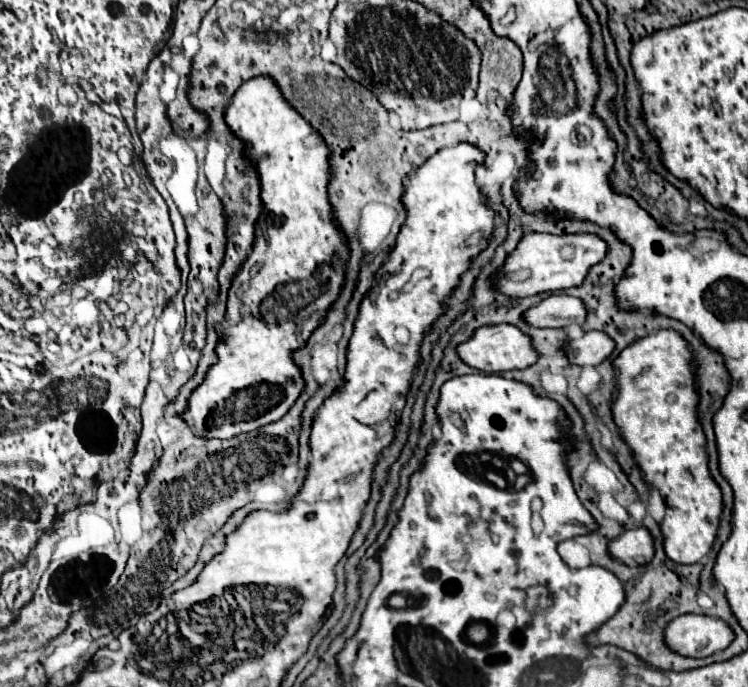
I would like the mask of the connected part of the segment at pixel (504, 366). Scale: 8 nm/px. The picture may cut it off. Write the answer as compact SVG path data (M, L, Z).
M497 324L497 326L481 326L473 332L473 336L461 344L457 344L457 356L471 368L477 368L487 374L497 374L515 368L527 368L537 362L537 352L531 348L531 338L525 336L517 326Z

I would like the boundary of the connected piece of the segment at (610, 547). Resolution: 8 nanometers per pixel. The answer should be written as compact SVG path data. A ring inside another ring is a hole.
M645 528L627 530L607 544L607 552L613 556L613 560L629 568L643 566L653 558L653 538Z

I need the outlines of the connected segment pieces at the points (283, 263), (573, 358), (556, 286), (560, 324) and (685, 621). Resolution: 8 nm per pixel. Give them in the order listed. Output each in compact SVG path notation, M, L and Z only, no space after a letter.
M263 76L243 82L225 108L225 124L245 144L245 156L257 162L263 210L257 220L253 248L245 258L245 264L241 264L237 270L237 276L233 276L231 288L227 292L225 318L215 326L217 334L225 336L215 348L217 362L207 370L205 380L191 392L189 406L181 414L195 436L203 440L233 438L241 432L251 432L259 426L271 424L287 414L303 390L301 370L291 362L291 352L305 346L309 334L323 322L329 304L337 298L343 286L345 264L349 258L345 236L333 222L333 212L327 198L327 144L285 102L275 82Z
M585 332L577 340L569 340L567 358L577 366L597 366L613 350L613 340L603 332Z
M523 234L517 248L505 258L501 270L491 278L493 290L511 298L533 296L539 292L555 292L579 286L589 268L605 258L607 244L593 234Z
M551 294L537 306L525 310L523 320L535 328L567 328L571 324L583 324L585 306L579 298Z
M703 614L677 616L665 628L665 644L673 652L681 652L681 656L705 658L725 650L731 642L731 628L723 620Z

